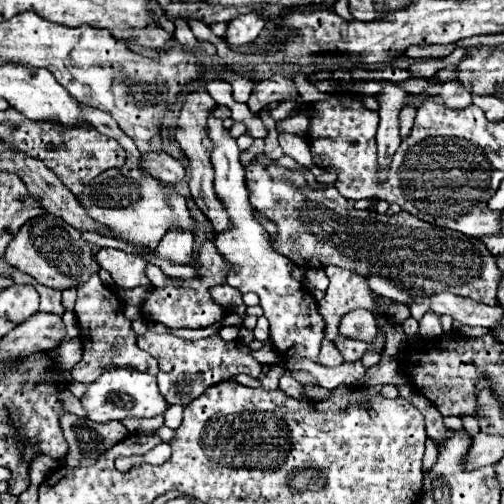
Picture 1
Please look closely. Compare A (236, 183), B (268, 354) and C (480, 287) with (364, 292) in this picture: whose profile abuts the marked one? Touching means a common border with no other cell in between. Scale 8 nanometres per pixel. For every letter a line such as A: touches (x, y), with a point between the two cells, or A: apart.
A: touches (322, 318)
B: apart
C: touches (347, 269)

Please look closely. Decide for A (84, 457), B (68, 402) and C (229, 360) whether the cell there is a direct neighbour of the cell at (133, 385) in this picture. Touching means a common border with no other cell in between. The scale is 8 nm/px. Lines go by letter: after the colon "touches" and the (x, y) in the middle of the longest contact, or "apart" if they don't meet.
A: touches (104, 421)
B: touches (83, 407)
C: touches (163, 397)

